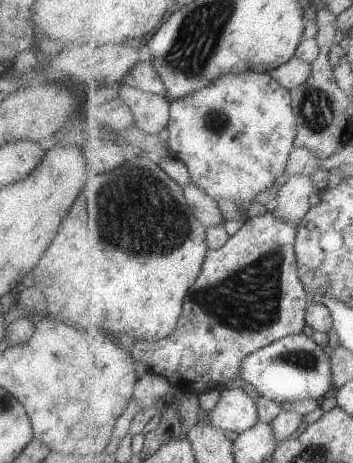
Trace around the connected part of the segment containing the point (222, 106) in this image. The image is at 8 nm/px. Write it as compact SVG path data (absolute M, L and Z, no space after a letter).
M233 71L223 75L215 85L207 85L189 97L170 103L169 153L184 162L191 181L215 201L229 200L237 206L249 206L260 192L270 189L275 179L285 173L299 129L292 103L292 93L269 73Z

